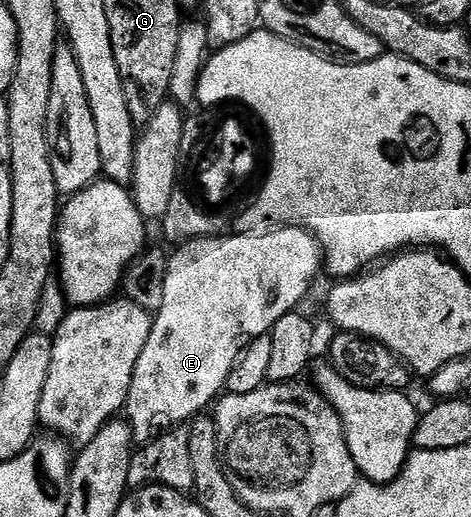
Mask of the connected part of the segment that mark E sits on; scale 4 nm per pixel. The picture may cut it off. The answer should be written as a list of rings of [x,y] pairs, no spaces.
[[[279,226],[277,229],[270,229],[265,233],[255,233],[253,235],[223,233],[213,238],[197,238],[193,241],[183,242],[177,250],[179,251],[171,259],[169,257],[166,263],[164,301],[153,316],[150,332],[148,333],[148,345],[144,345],[144,353],[140,353],[140,361],[136,361],[136,373],[132,377],[132,385],[126,398],[124,415],[129,422],[133,442],[138,445],[151,443],[157,435],[169,431],[171,427],[185,424],[187,421],[201,416],[205,412],[202,410],[206,406],[209,408],[223,394],[228,373],[232,373],[232,365],[237,361],[241,351],[256,337],[269,335],[271,329],[276,325],[276,321],[280,321],[280,317],[284,317],[288,312],[299,306],[298,302],[309,293],[310,286],[313,285],[314,278],[318,275],[318,267],[320,271],[322,263],[321,248],[318,246],[313,234],[303,230],[302,227]]]

